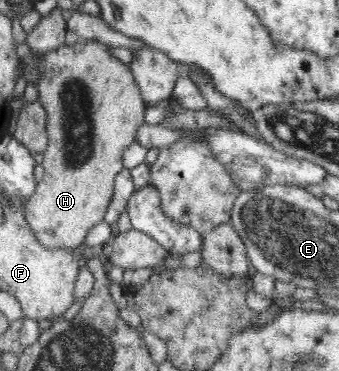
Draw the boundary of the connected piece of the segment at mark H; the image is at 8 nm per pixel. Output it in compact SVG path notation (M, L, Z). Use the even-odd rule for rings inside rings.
M79 40L76 45L61 46L59 49L52 50L50 52L44 53L40 59L35 59L33 51L29 48L27 44L17 45L17 53L20 61L26 60L30 64L40 64L41 67L41 78L37 83L38 88L38 100L40 100L40 105L44 108L45 113L45 128L48 136L47 146L43 153L43 162L44 175L43 179L37 183L35 193L24 203L24 219L28 222L29 231L34 232L36 240L40 242L46 248L64 248L71 250L73 252L79 253L80 250L83 250L85 239L87 233L91 231L94 225L99 224L110 205L110 200L113 199L114 192L114 179L116 175L120 173L120 170L123 169L123 151L132 145L135 142L136 131L138 127L144 123L144 109L146 109L143 104L143 99L132 75L132 70L128 68L124 63L120 63L116 57L109 55L109 47L98 41L86 41Z

